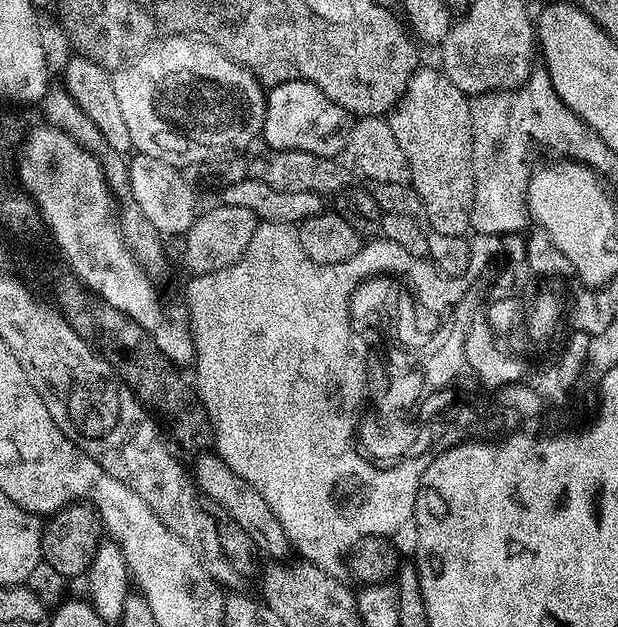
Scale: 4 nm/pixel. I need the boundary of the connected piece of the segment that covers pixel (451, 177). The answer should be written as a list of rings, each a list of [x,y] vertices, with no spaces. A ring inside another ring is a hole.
[[[420,66],[408,77],[407,87],[389,113],[389,123],[393,130],[393,138],[397,138],[401,150],[405,150],[407,161],[411,164],[409,184],[423,203],[426,227],[437,230],[441,234],[464,235],[471,228],[471,211],[475,193],[471,100],[468,93],[453,86],[453,82],[438,67]]]

